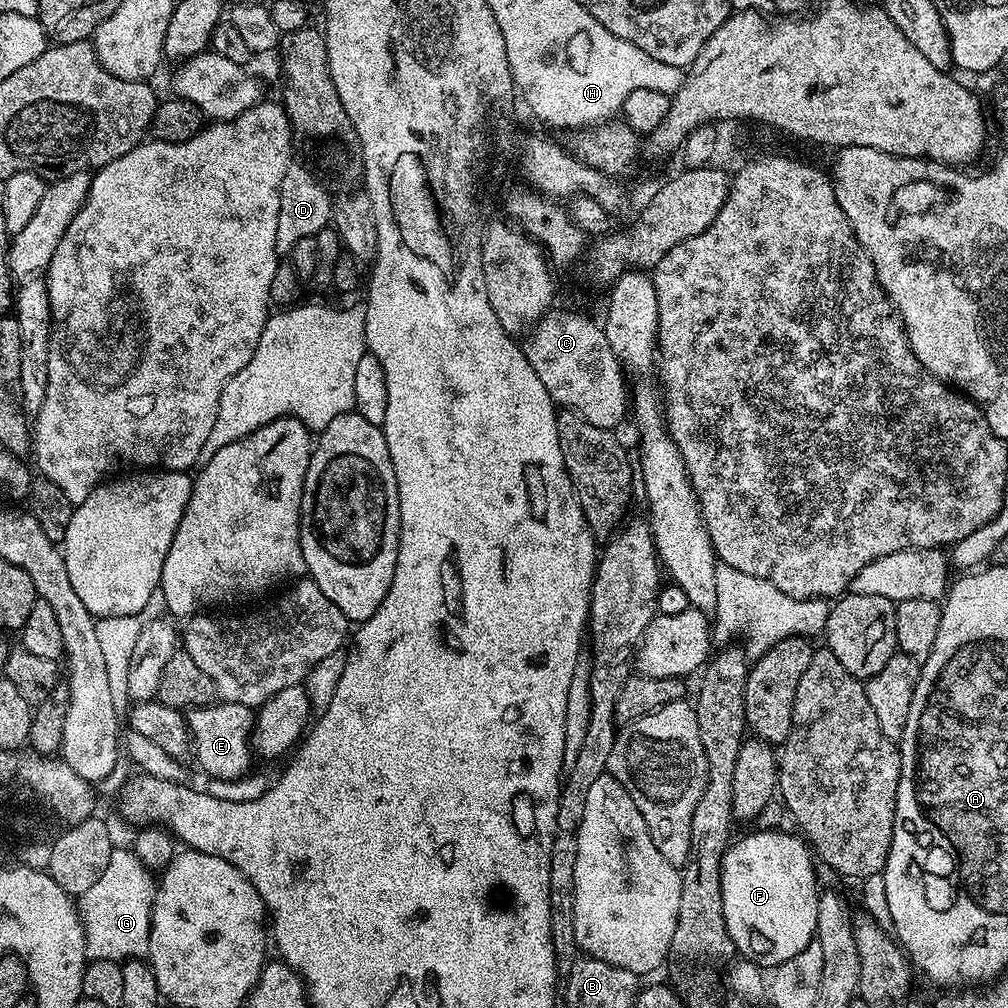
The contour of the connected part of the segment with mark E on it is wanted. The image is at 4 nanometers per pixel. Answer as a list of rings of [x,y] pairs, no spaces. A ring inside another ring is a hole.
[[[213,702],[207,708],[187,709],[188,734],[192,738],[191,751],[205,772],[214,780],[233,780],[247,776],[253,767],[254,753],[250,747],[252,728],[256,725],[256,712],[241,704]]]

